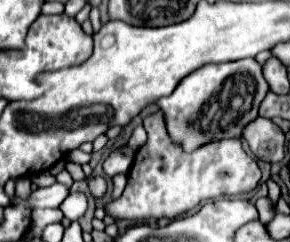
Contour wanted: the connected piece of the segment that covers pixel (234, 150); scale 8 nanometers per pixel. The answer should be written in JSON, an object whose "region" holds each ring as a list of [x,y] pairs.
{"region":[[[161,112],[147,116],[143,120],[143,126],[149,140],[135,154],[133,166],[127,174],[125,192],[121,194],[121,198],[107,206],[107,214],[113,218],[177,218],[179,214],[185,214],[203,200],[249,192],[257,186],[261,178],[261,170],[257,168],[255,158],[243,150],[241,140],[219,140],[187,156],[177,144],[171,142]]]}

